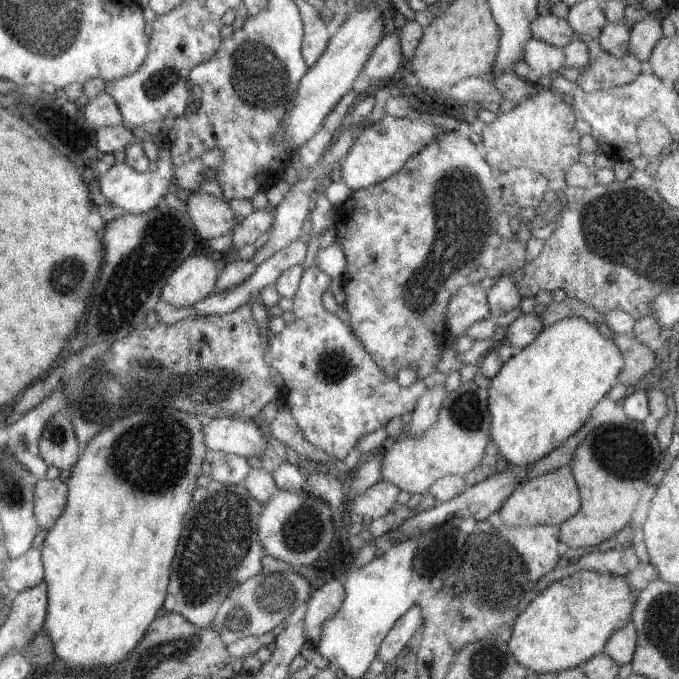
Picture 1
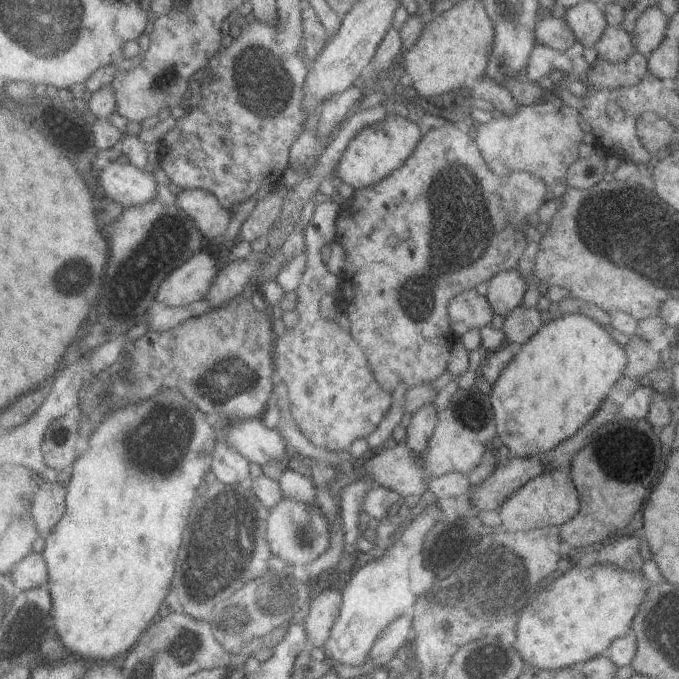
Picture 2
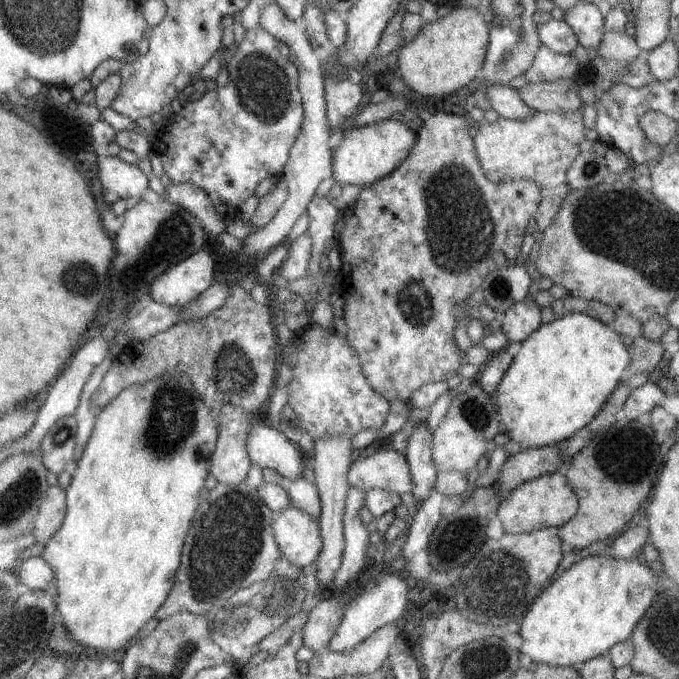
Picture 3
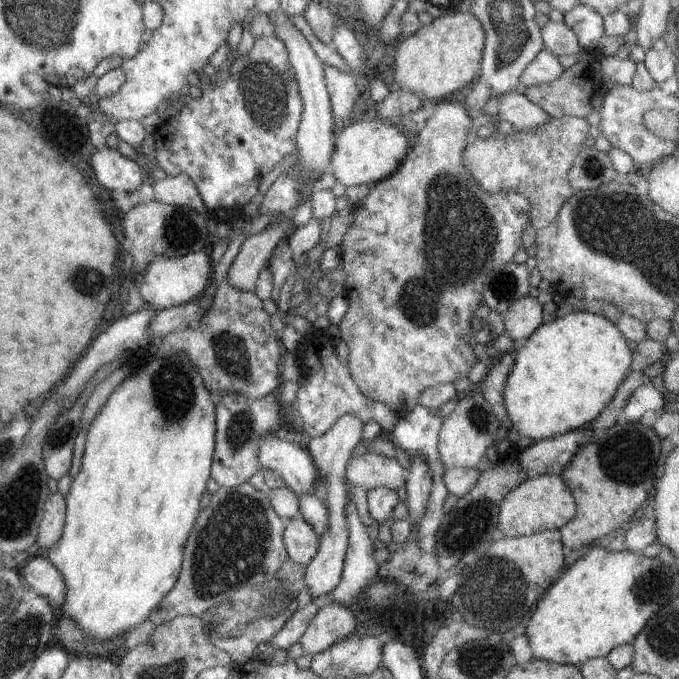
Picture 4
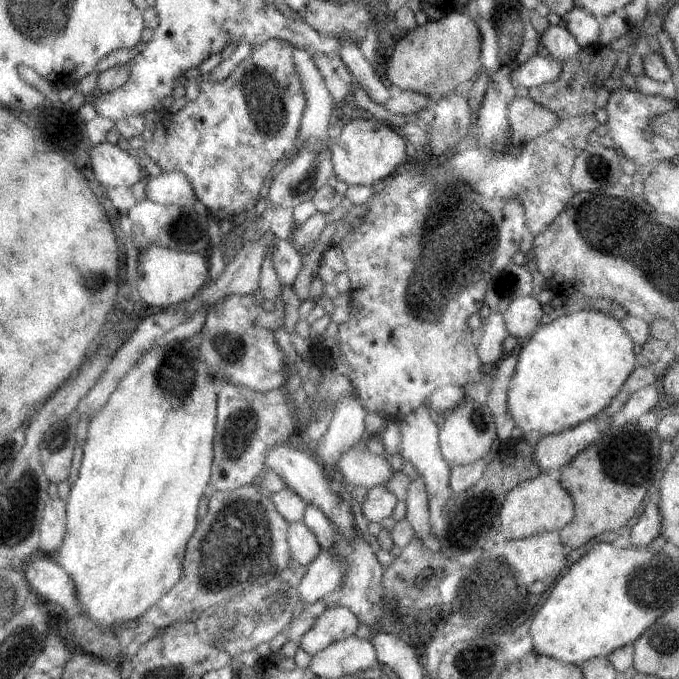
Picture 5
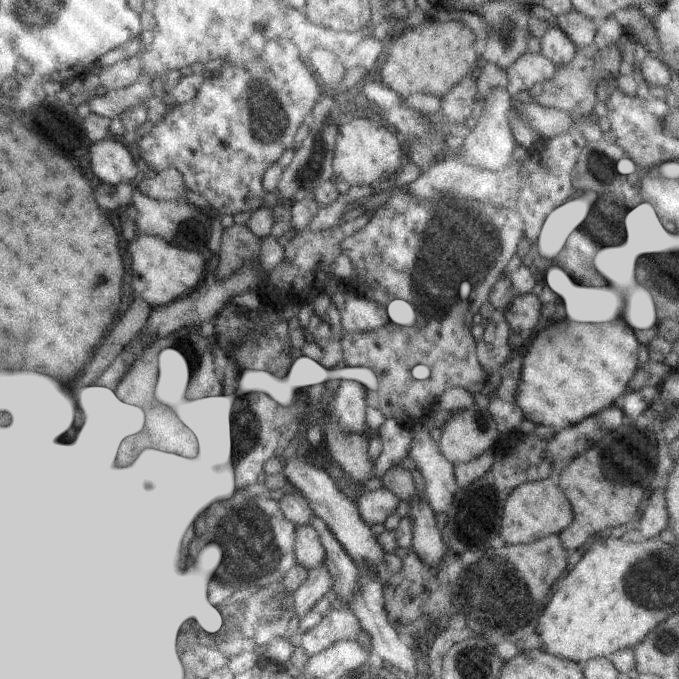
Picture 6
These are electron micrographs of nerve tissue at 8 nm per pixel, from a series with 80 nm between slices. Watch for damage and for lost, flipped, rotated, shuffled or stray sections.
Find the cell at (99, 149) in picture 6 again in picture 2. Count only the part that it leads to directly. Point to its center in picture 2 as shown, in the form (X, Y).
(123, 184)

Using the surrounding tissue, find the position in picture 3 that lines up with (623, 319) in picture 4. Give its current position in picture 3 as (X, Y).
(623, 319)

